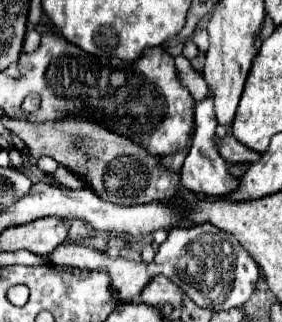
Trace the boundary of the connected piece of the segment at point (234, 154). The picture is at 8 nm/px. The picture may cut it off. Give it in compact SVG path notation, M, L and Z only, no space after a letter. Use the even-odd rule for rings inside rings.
M227 134L223 140L219 140L217 136L213 136L213 142L215 142L215 148L217 152L221 154L221 158L227 162L227 164L253 164L261 154L249 150L247 146L239 144L231 134Z

